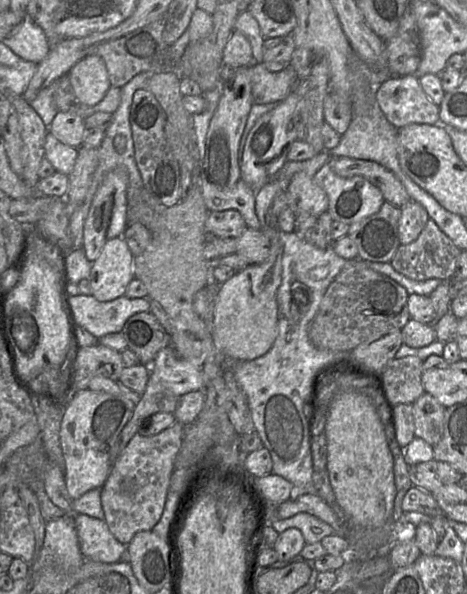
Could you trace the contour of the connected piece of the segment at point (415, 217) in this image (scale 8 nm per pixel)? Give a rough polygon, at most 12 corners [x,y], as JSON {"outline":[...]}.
{"outline":[[414,199],[400,206],[402,245],[417,239],[430,219]]}

